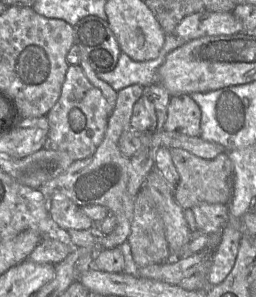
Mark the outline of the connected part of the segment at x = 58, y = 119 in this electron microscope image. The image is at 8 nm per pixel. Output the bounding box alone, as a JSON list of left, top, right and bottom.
[43,65,108,161]

